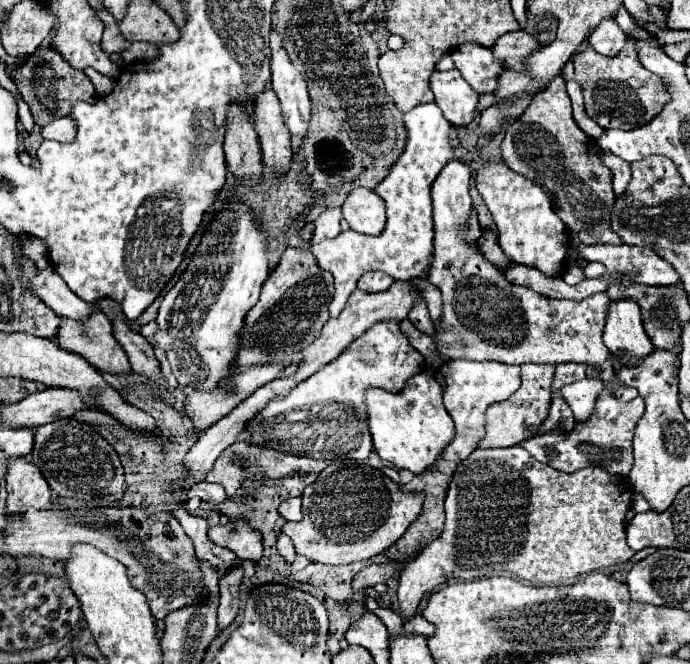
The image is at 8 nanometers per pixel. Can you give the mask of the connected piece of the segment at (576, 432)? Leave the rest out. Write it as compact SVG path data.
M611 362L595 366L599 370L599 380L603 382L603 390L597 396L593 414L585 422L577 422L571 432L563 432L561 428L555 428L555 432L547 432L539 436L537 440L527 440L521 446L539 462L545 462L547 466L559 470L559 472L577 472L587 466L603 466L607 472L617 474L617 476L627 476L633 464L633 450L631 450L631 440L633 440L633 428L637 420L645 412L645 402L641 398L635 398L631 402L619 402L609 386L609 376L615 374Z

